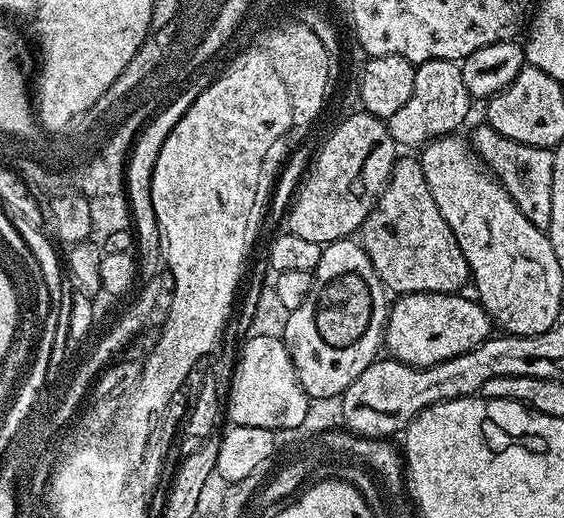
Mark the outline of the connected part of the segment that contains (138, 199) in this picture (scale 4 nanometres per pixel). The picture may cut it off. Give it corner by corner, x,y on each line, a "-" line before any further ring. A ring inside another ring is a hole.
193,76
185,90
177,95
174,101
167,104
166,113
152,120
150,133
145,133
145,137
141,138
141,146
137,147
135,158
128,159
127,162
124,188
127,190
128,208
131,210
131,229
135,234
135,249
138,254
141,252
141,255
139,254
139,273
145,279
153,277
163,269
163,261
155,255
161,250
161,236
157,230
157,220
155,219
155,211
151,203
153,168
159,159
159,151
163,147
167,135
171,135
175,123
179,123
179,119
183,119
187,107
191,107
191,103
195,103
195,99
199,99
201,92
208,87
210,78
203,76

